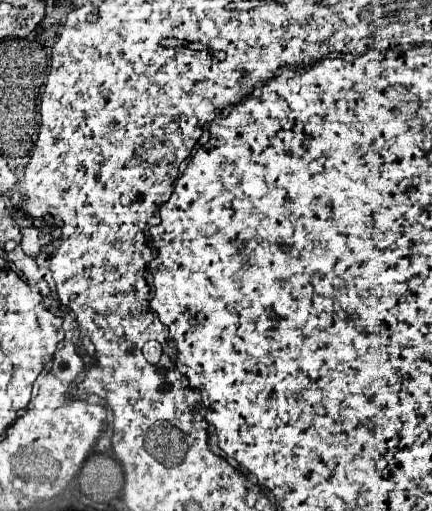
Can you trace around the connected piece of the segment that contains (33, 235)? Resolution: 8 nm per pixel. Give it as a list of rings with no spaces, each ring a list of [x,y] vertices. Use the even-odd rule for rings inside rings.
[[[23,227],[21,229],[21,235],[23,235],[23,241],[21,241],[21,247],[27,255],[35,257],[47,243],[51,243],[51,235],[39,227]]]

